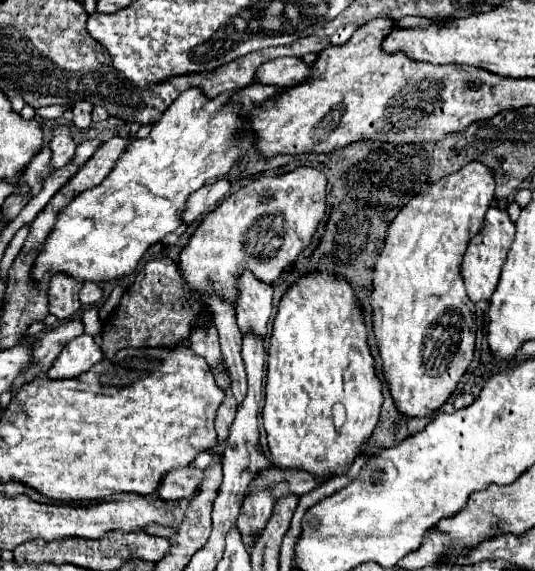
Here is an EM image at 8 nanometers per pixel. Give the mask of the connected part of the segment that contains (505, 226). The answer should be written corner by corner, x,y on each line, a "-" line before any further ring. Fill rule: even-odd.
490,208
486,212
486,216
484,216
480,232
468,242
468,248
466,248
462,264
460,264
460,274
464,278
464,286
466,286
468,298
474,304
482,302
482,300
488,300
494,294
498,278
500,278
502,264
506,260
506,254
508,254
512,242
514,242
514,224
510,222
506,210

